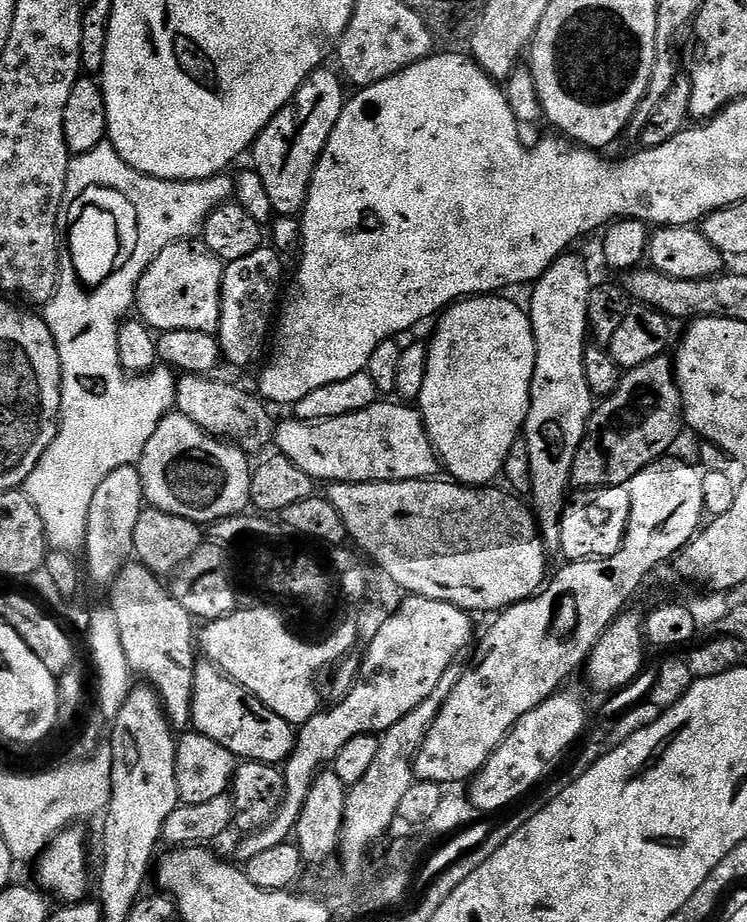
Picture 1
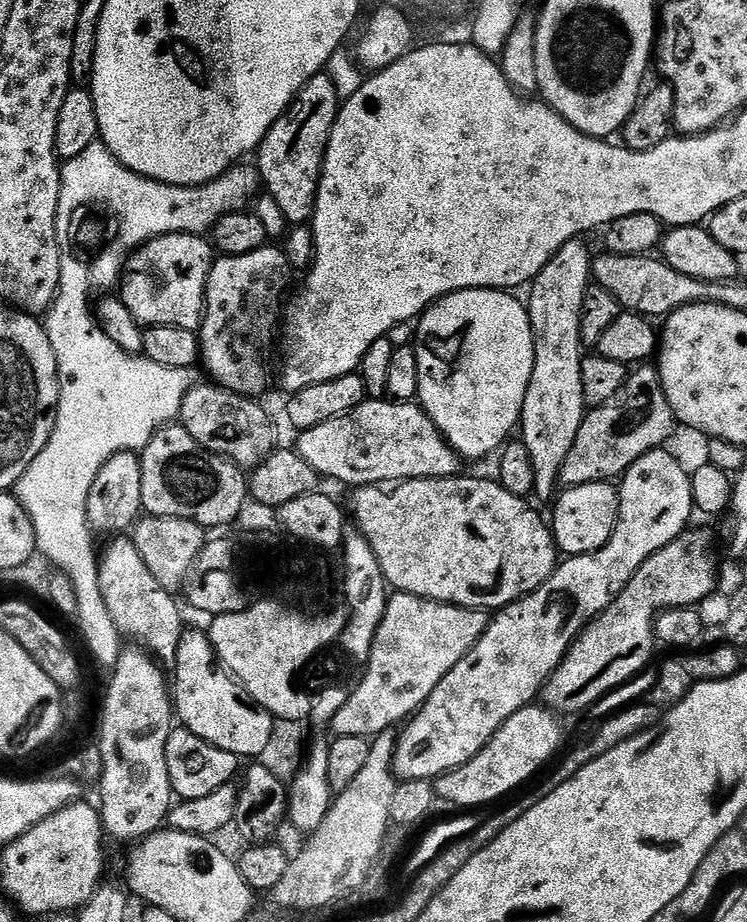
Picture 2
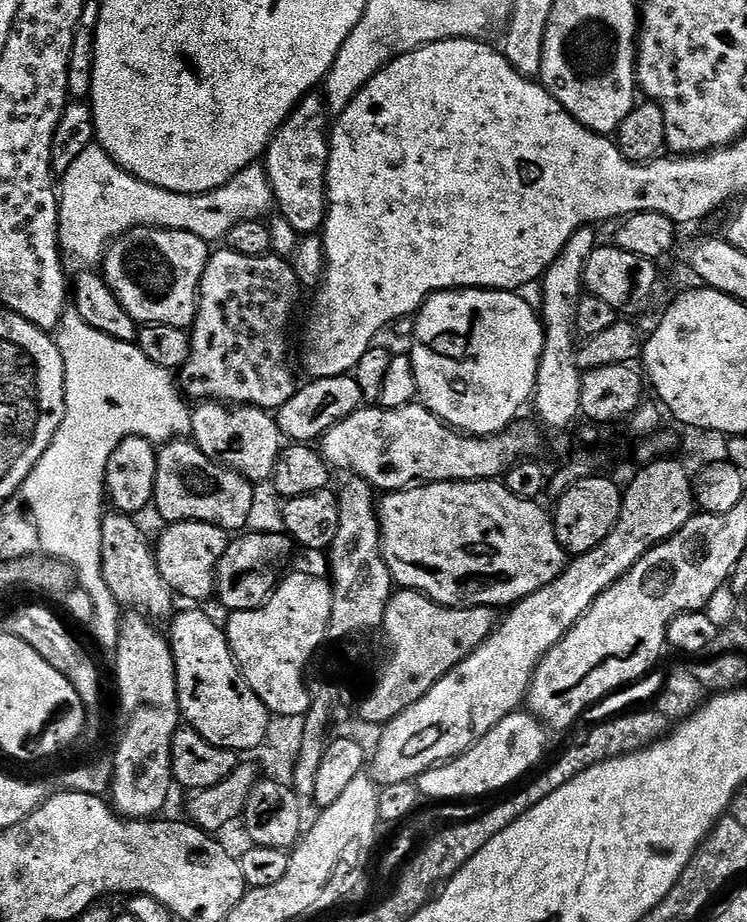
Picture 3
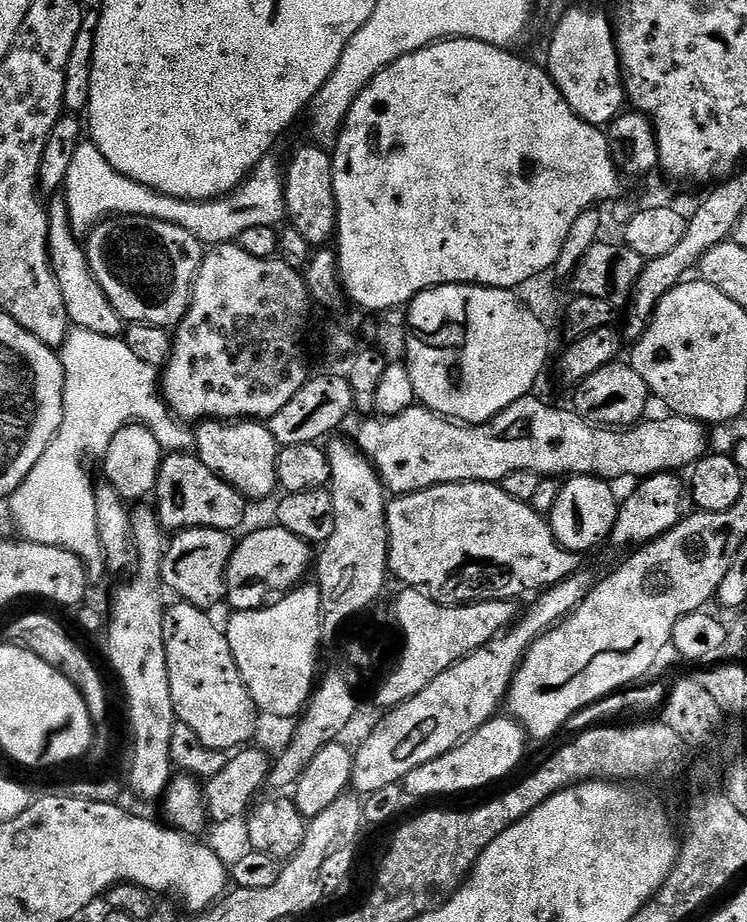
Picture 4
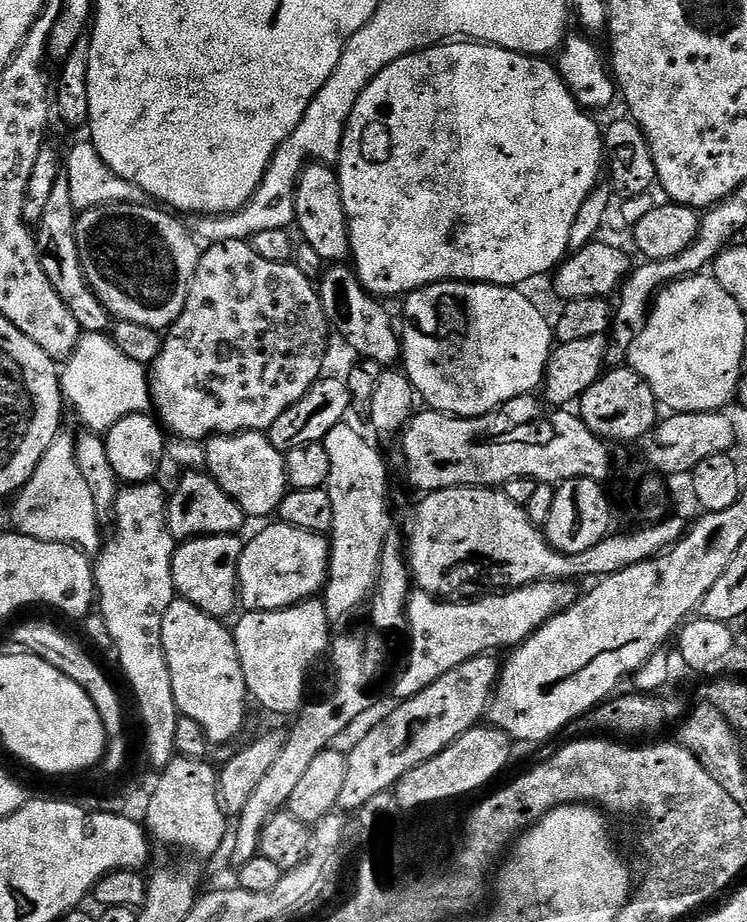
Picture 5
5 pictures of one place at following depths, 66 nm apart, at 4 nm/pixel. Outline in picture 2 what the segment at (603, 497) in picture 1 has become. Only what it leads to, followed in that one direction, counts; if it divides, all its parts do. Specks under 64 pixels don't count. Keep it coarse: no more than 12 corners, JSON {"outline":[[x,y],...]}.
{"outline":[[574,485],[555,497],[550,527],[565,557],[614,534],[620,493]]}

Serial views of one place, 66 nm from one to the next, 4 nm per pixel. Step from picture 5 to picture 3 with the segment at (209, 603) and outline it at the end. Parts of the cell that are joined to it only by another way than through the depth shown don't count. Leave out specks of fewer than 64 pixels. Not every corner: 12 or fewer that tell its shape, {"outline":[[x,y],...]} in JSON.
{"outline":[[169,523],[156,565],[177,597],[211,597],[229,533]]}

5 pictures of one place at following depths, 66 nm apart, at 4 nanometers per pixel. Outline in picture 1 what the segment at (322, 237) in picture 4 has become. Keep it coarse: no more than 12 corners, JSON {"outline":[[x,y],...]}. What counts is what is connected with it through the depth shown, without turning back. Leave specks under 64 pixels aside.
{"outline":[[321,66],[257,133],[251,167],[276,216],[303,209],[344,108]]}

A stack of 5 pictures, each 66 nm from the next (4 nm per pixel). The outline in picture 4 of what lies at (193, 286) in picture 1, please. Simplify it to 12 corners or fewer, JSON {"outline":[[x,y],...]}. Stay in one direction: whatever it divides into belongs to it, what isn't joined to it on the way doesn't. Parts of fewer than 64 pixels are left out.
{"outline":[[149,216],[87,233],[126,322],[175,329],[205,245]]}

